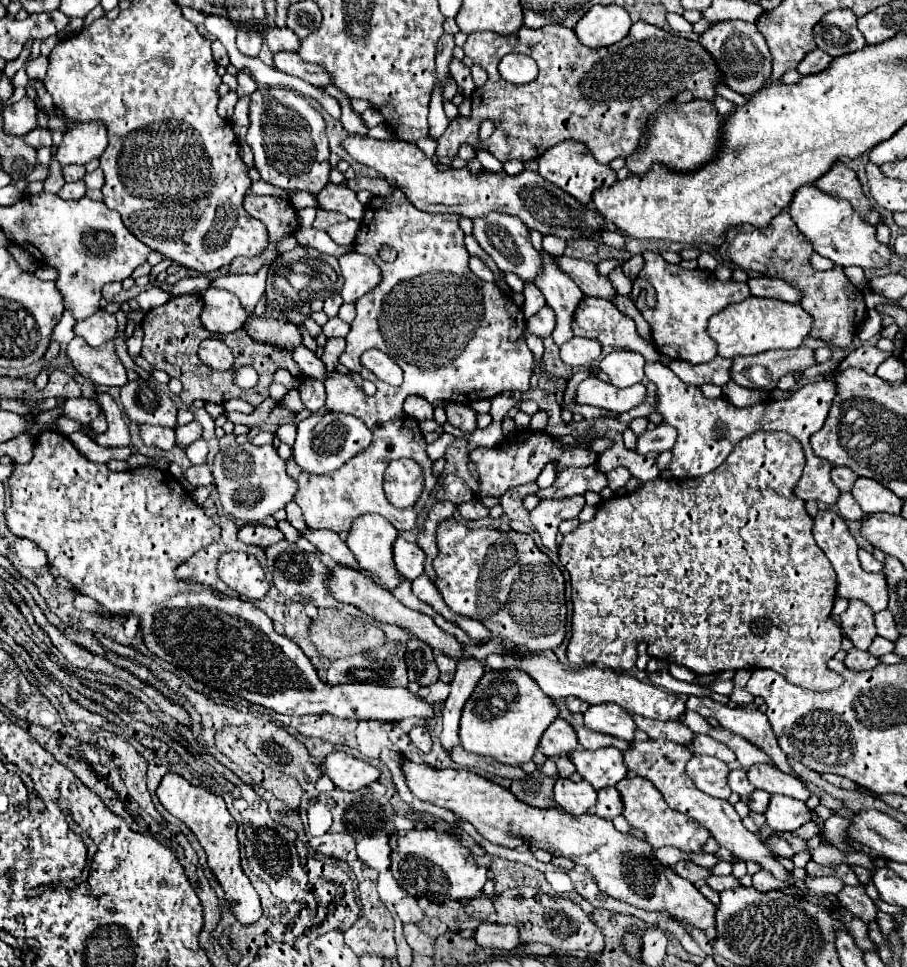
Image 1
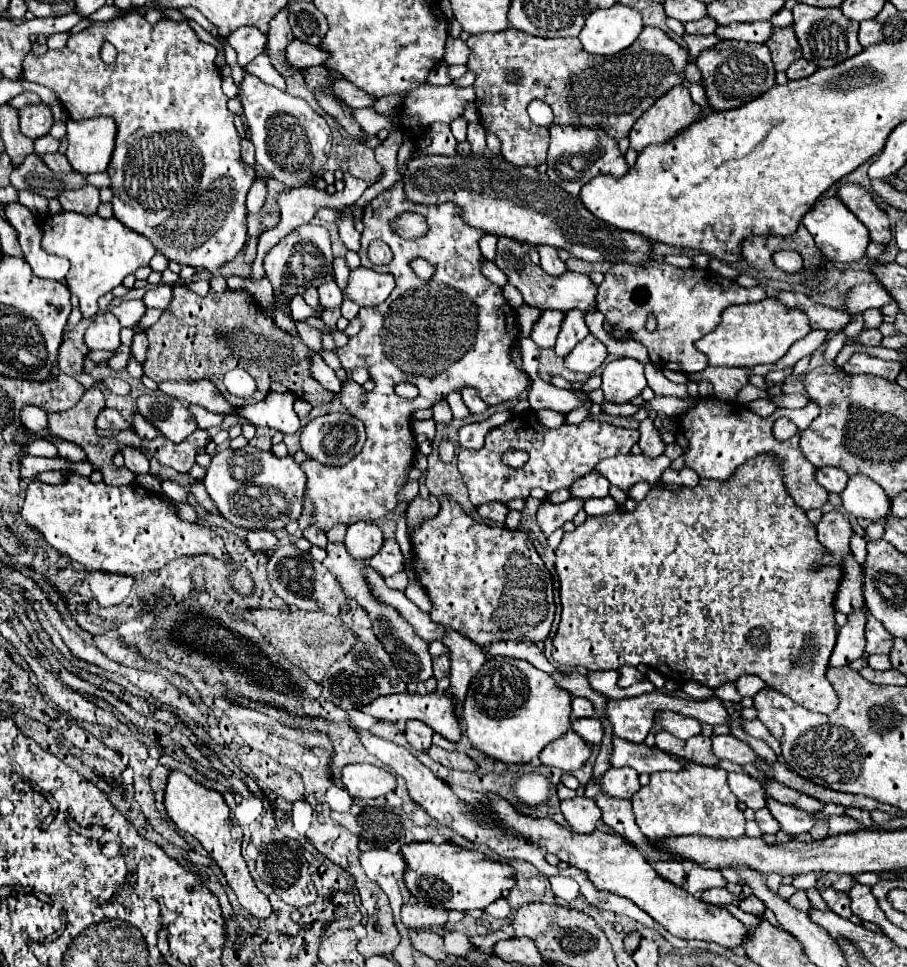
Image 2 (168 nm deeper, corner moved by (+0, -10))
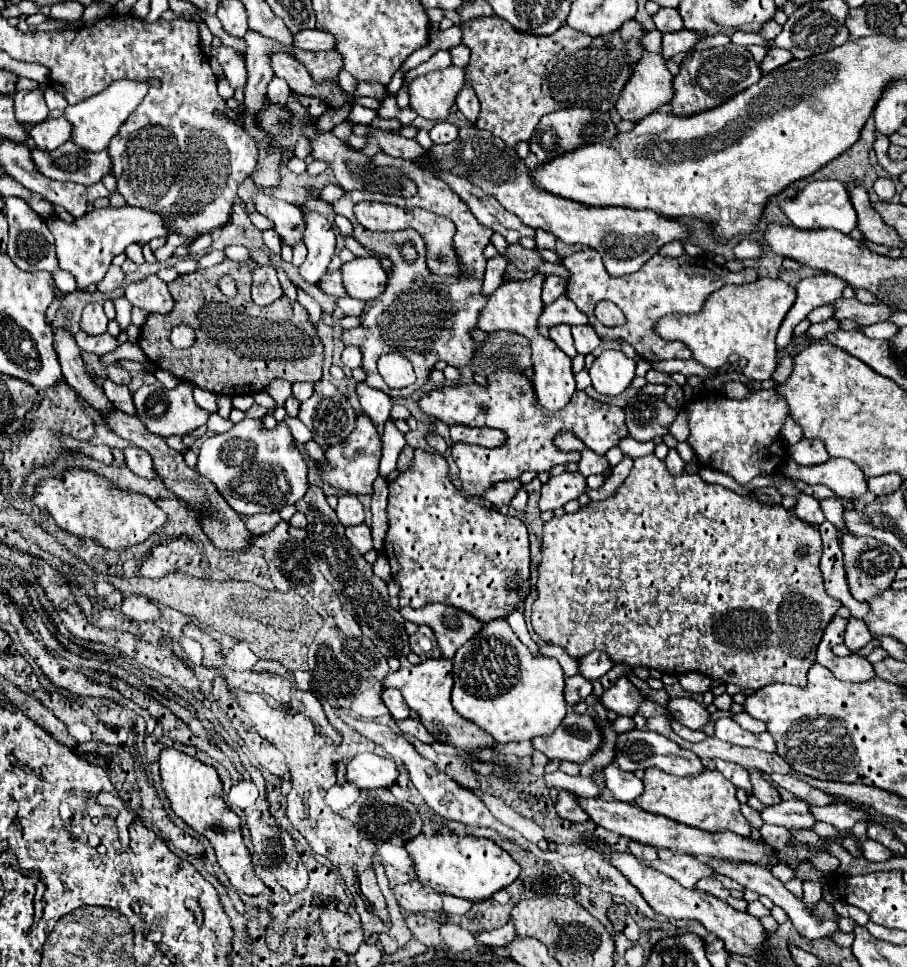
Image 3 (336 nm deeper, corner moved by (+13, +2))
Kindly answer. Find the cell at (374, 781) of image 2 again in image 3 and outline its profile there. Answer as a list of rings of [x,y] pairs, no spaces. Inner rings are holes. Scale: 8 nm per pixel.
[[[360,753],[348,763],[346,777],[360,789],[388,789],[396,783],[398,769],[390,757],[380,757],[376,753]]]

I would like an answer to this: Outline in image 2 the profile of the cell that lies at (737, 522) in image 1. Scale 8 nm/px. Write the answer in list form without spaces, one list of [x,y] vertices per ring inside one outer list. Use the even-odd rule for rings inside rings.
[[[761,453],[733,473],[727,481],[713,481],[705,479],[697,487],[681,487],[679,491],[671,491],[665,487],[651,487],[645,501],[637,503],[635,511],[617,511],[611,515],[587,517],[587,521],[577,527],[573,533],[565,533],[559,547],[555,549],[557,561],[555,569],[561,583],[561,623],[559,631],[553,639],[553,659],[561,667],[603,667],[619,669],[623,665],[637,667],[647,665],[667,679],[683,685],[687,681],[703,683],[711,689],[717,689],[725,681],[735,681],[741,675],[757,675],[761,677],[767,687],[773,687],[785,695],[789,695],[799,705],[807,707],[813,713],[833,713],[839,703],[839,695],[833,685],[827,681],[825,671],[829,667],[829,657],[835,647],[837,627],[835,627],[835,607],[833,599],[841,583],[841,571],[837,567],[815,567],[817,561],[825,555],[825,549],[817,541],[815,525],[807,519],[805,511],[795,505],[791,499],[785,481],[781,461],[773,455]]]

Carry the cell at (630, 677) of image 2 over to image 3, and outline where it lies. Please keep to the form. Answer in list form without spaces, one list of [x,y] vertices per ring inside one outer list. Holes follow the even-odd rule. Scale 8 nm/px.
[[[592,651],[584,657],[578,657],[578,667],[580,667],[580,675],[594,681],[600,679],[604,673],[608,673],[612,669],[612,661],[610,657],[604,655],[604,651]]]

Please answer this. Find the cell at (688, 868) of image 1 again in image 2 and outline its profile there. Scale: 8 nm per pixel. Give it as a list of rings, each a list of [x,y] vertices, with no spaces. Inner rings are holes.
[[[657,861],[653,863],[653,869],[667,881],[671,881],[673,885],[681,887],[685,883],[685,871],[681,867],[679,861]]]

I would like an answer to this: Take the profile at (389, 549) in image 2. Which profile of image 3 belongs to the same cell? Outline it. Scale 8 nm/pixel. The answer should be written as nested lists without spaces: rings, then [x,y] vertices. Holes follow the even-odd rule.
[[[360,523],[360,525],[348,525],[346,527],[346,535],[348,539],[354,543],[354,547],[360,551],[360,553],[366,553],[372,549],[372,537],[370,537],[370,527],[366,523]]]

